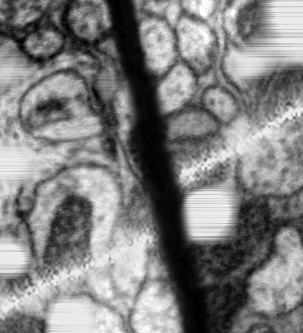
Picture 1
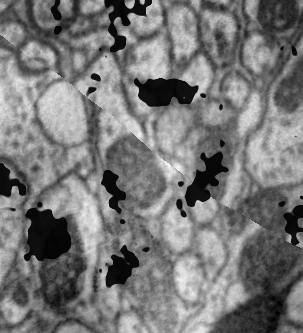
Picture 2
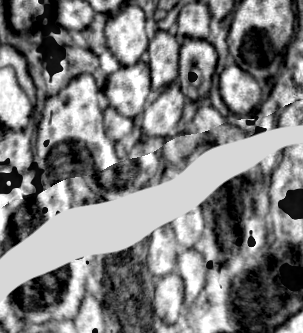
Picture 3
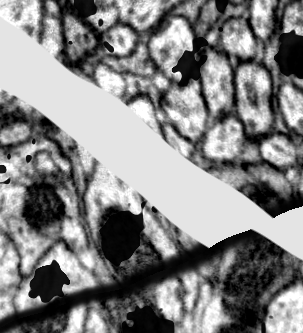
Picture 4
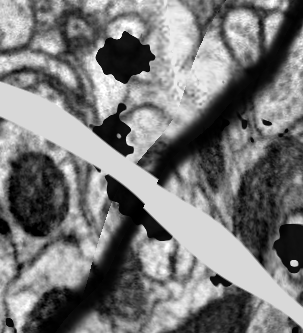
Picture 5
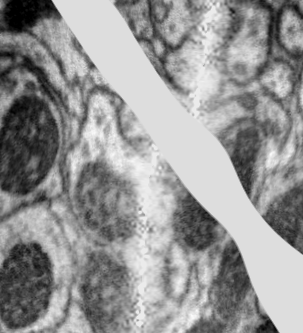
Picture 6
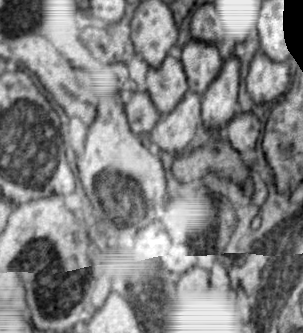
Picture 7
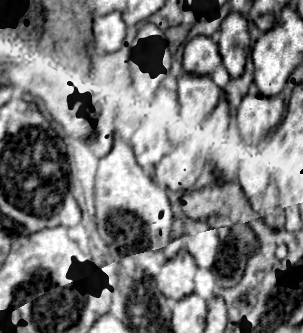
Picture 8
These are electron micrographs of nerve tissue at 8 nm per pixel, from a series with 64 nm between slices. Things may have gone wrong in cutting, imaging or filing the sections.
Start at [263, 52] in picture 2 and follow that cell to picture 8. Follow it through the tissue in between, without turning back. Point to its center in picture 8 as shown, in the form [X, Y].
[258, 115]

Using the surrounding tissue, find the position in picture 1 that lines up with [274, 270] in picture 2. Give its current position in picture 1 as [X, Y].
[238, 260]

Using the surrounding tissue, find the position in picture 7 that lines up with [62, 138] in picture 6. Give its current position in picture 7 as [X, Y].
[63, 135]

